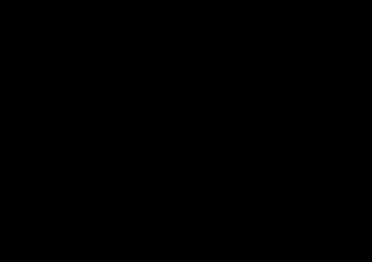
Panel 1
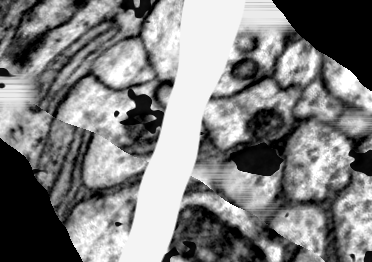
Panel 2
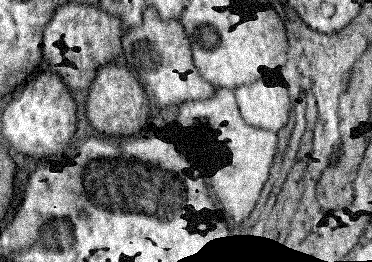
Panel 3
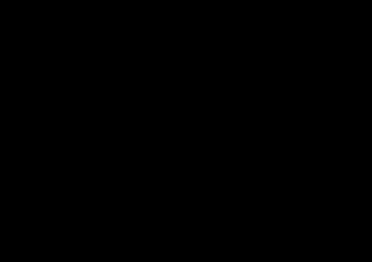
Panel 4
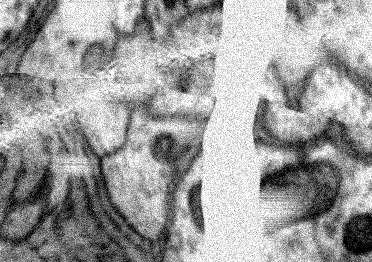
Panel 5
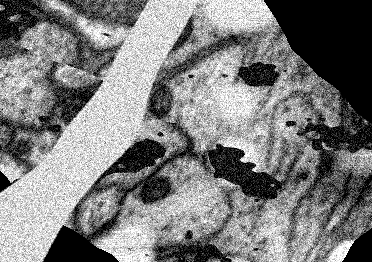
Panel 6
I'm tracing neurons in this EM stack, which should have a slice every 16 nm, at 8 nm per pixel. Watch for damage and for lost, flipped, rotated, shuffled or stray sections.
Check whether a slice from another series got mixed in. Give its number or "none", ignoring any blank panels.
none

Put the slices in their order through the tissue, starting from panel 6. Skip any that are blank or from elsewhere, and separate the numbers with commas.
6, 3, 5, 2

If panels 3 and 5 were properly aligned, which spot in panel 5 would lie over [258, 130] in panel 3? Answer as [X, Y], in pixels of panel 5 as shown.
[115, 154]

